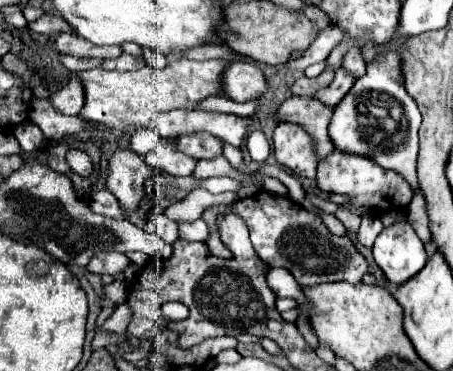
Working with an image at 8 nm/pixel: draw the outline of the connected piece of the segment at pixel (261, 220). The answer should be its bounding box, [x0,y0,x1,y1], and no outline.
[202,190,369,286]

